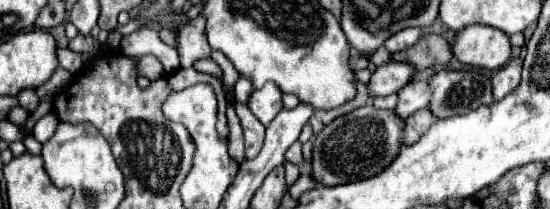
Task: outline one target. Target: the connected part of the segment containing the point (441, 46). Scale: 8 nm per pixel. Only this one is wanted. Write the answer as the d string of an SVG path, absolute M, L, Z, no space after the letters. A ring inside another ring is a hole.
M423 34L423 38L419 38L415 46L409 46L409 50L391 54L393 62L413 64L419 72L433 66L445 66L451 58L453 58L451 44L439 34Z

